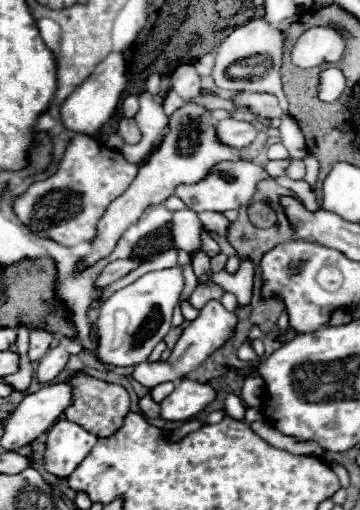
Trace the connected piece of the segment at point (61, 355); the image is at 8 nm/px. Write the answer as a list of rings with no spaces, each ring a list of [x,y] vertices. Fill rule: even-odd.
[[[59,345],[55,349],[51,349],[39,363],[37,363],[37,379],[41,383],[51,383],[59,373],[61,369],[65,367],[69,359],[69,353],[65,349],[65,345]]]

